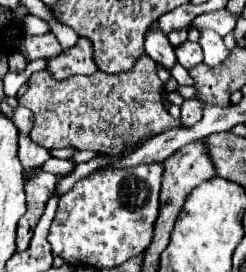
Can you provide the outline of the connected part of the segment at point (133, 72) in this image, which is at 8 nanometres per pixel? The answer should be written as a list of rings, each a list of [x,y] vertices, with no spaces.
[[[142,55],[126,73],[72,75],[56,81],[48,71],[36,71],[28,79],[28,89],[18,105],[34,111],[36,125],[30,139],[46,149],[76,147],[90,149],[102,155],[122,155],[126,149],[158,133],[184,127],[162,105],[162,81],[156,75],[156,63]]]

